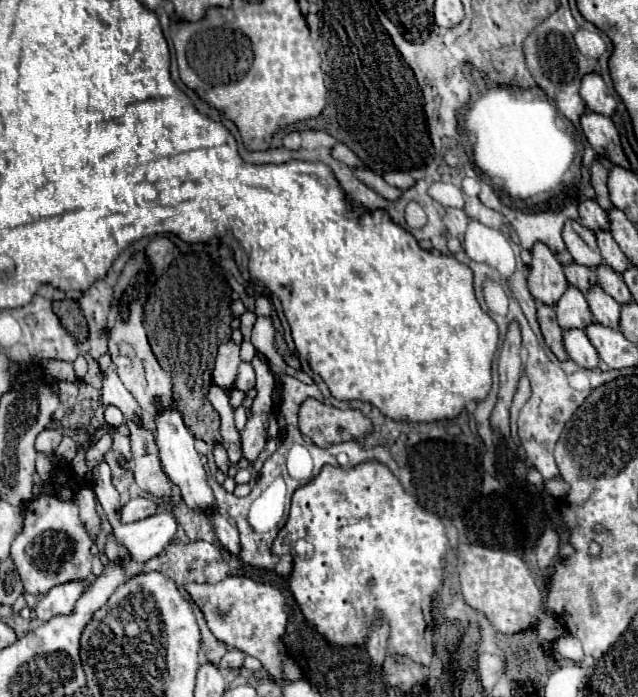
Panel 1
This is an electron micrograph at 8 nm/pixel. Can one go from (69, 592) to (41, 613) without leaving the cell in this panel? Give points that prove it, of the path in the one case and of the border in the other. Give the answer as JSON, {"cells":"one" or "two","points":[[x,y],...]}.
{"cells":"one","points":[[67,605],[48,600]]}

